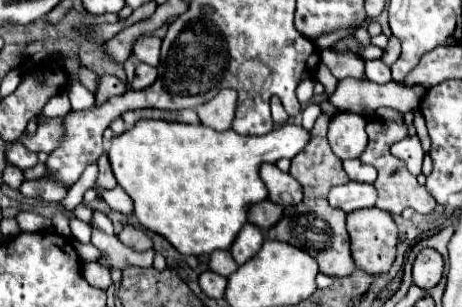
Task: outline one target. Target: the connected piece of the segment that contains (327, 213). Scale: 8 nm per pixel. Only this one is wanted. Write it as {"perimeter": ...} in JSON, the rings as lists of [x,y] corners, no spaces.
{"perimeter":[[[320,114],[314,128],[310,130],[310,142],[292,158],[290,174],[302,184],[304,200],[296,206],[288,206],[282,218],[266,232],[266,236],[270,240],[288,242],[308,252],[318,262],[322,274],[332,278],[344,278],[356,270],[356,264],[350,252],[350,236],[346,232],[346,212],[328,204],[328,192],[332,186],[346,184],[350,178],[342,168],[342,160],[330,150],[327,140],[330,120],[328,114]]]}

